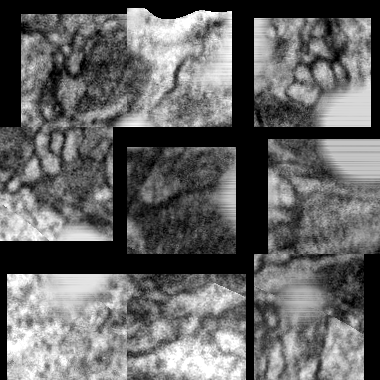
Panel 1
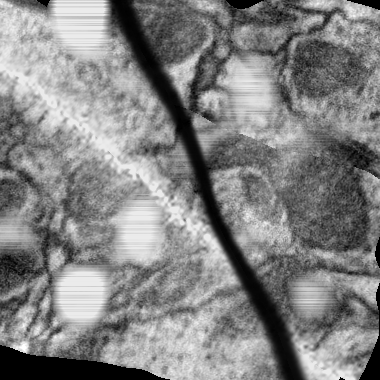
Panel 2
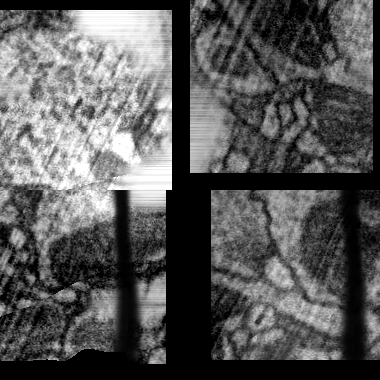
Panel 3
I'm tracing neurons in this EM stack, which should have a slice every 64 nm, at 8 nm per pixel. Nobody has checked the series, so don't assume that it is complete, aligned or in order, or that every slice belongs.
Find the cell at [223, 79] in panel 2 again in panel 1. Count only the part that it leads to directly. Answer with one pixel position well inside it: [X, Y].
[306, 94]

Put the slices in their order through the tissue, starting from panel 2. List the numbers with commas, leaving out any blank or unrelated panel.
2, 3, 1

